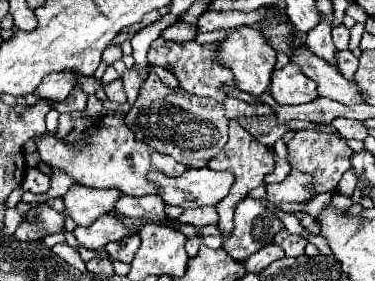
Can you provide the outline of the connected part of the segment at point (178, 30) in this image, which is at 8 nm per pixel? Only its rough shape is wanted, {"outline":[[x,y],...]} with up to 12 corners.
{"outline":[[175,21],[161,31],[169,41],[195,39],[195,25]]}

